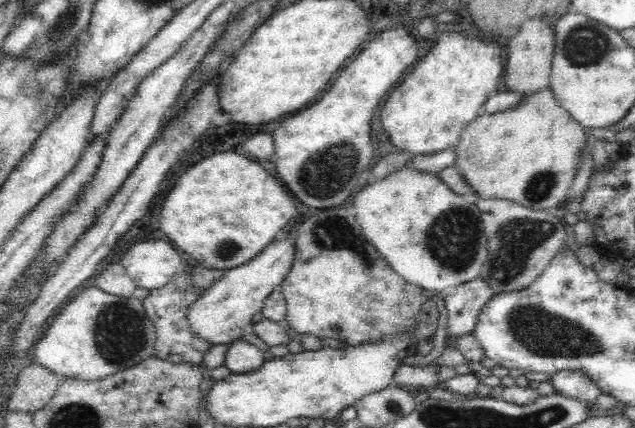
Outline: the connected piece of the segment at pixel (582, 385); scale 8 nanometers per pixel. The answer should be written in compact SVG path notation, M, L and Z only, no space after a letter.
M583 370L557 372L551 375L548 381L555 387L555 393L575 398L581 402L595 403L601 395L599 386L589 376L583 374Z

